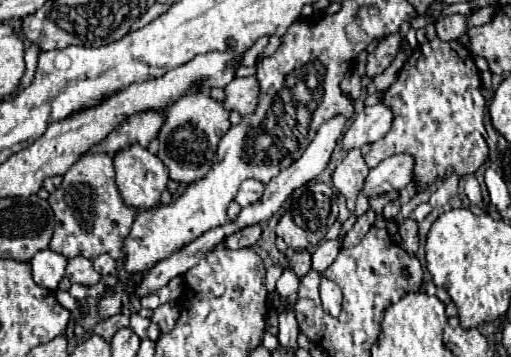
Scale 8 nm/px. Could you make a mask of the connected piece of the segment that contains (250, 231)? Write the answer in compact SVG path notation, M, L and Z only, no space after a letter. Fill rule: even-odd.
M246 226L242 230L238 230L236 234L224 238L224 242L220 244L222 248L228 248L228 250L238 250L238 248L248 248L252 244L256 244L256 240L260 238L260 226Z

